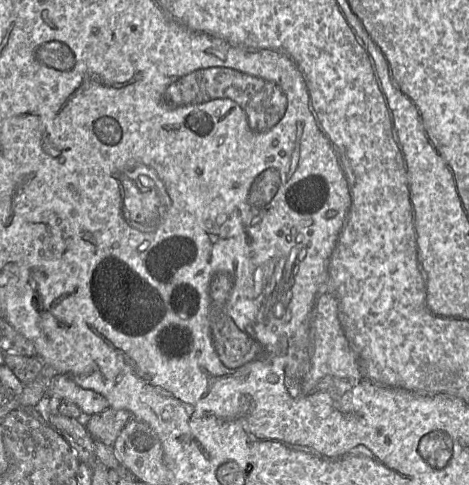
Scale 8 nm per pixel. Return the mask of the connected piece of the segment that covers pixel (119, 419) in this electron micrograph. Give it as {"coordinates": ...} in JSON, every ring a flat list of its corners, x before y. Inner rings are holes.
{"coordinates":[[109,407,100,413,84,417,84,424,94,440,113,446,121,430,132,419,132,416,128,410]]}

